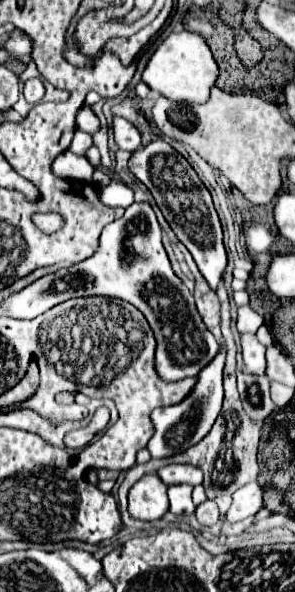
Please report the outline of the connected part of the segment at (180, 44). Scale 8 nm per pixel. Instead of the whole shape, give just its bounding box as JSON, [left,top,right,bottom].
[143,30,219,104]

